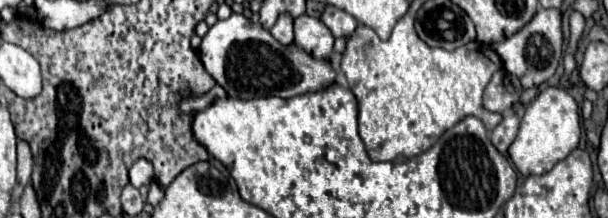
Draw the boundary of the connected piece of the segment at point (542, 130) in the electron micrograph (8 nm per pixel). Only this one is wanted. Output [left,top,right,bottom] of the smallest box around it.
[508,87,580,175]

